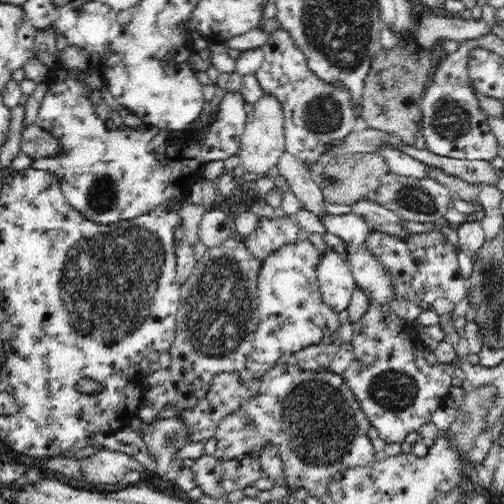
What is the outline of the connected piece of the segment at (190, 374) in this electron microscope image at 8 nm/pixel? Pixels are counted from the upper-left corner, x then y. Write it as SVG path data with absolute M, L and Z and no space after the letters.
M231 237L214 248L208 248L203 258L198 261L192 278L196 278L192 292L181 301L177 313L175 340L168 350L170 368L168 378L162 385L146 390L140 401L137 418L153 420L164 410L166 404L178 404L179 410L194 408L196 402L206 394L212 377L219 372L239 371L246 368L249 352L252 350L254 336L259 324L257 279L262 263L250 255L244 240Z

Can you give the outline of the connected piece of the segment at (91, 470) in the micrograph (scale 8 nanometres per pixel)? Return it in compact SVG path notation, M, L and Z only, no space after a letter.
M106 448L93 457L75 458L75 461L80 464L82 480L90 484L117 484L132 470L144 472L141 463L131 456Z

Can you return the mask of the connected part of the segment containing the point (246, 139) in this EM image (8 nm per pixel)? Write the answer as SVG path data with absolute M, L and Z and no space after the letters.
M262 94L259 100L249 106L247 121L242 133L238 152L240 165L248 174L266 174L268 170L277 166L279 156L285 151L283 133L283 110L280 103L269 94Z

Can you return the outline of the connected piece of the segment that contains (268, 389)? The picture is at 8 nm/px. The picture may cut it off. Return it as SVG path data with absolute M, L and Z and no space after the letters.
M294 361L286 366L286 370L288 370L286 374L290 374L286 378L286 384L276 382L276 362L274 362L259 378L258 394L245 406L228 414L218 423L209 446L209 455L217 460L239 458L245 452L257 453L262 445L270 441L280 449L286 473L285 485L294 489L297 486L302 486L303 489L312 486L312 478L314 480L332 478L337 472L374 462L374 448L367 435L367 430L370 428L368 419L343 377L328 370L322 372L301 370Z

